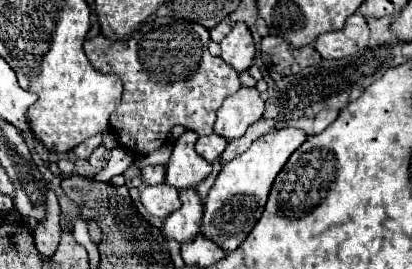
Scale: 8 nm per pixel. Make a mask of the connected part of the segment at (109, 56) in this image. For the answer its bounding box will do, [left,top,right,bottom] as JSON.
[85,17,241,155]

